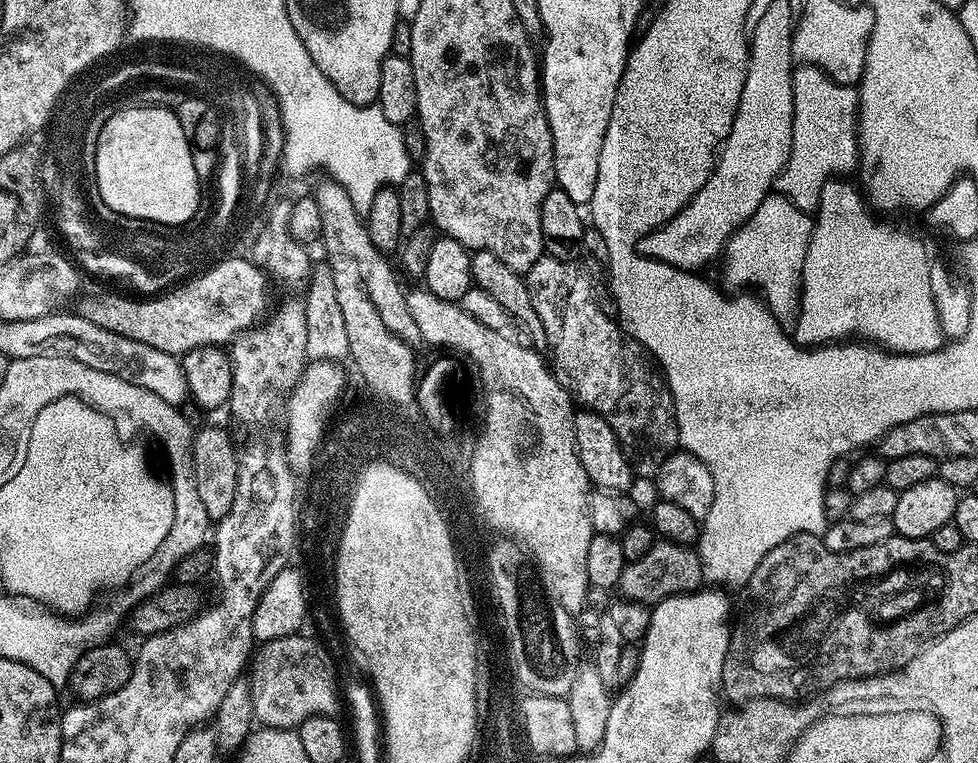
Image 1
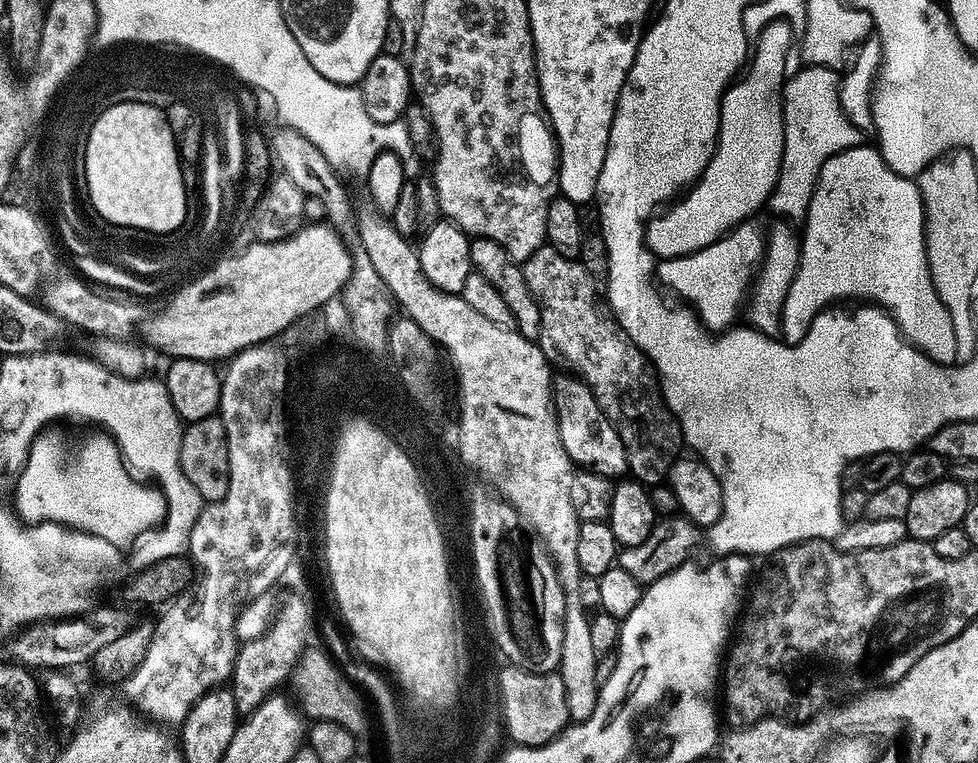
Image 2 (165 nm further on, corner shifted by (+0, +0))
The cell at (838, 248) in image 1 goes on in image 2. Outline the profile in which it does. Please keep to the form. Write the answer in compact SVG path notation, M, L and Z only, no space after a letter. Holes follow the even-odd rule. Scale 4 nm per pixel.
M879 147L850 148L829 158L818 174L802 227L804 234L800 240L797 273L782 306L780 336L784 343L805 343L814 318L823 308L837 302L875 302L896 321L903 339L919 348L934 364L952 366L957 363L958 337L954 335L954 322L950 322L950 310L946 310L942 298L938 298L938 290L934 290L930 278L924 199L919 183L894 171L884 161Z

